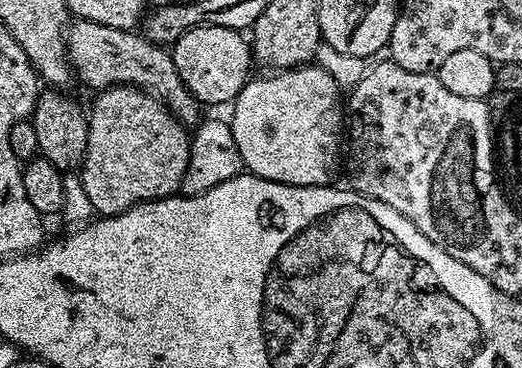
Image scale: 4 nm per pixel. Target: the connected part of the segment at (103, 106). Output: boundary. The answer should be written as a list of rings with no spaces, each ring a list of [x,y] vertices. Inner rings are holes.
[[[119,85],[97,92],[98,100],[88,111],[88,145],[86,158],[80,164],[84,189],[99,216],[119,215],[149,199],[169,199],[181,188],[184,169],[188,169],[190,135],[187,128],[159,101],[140,87]]]

